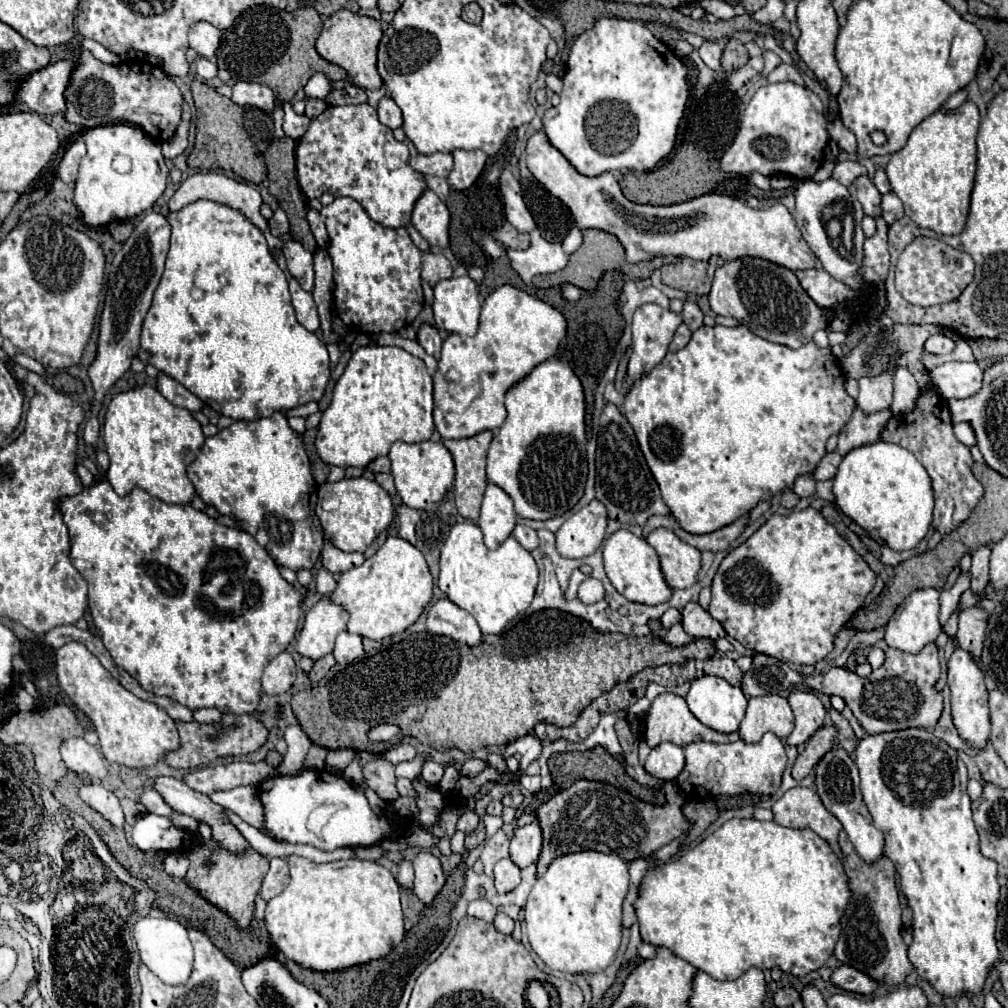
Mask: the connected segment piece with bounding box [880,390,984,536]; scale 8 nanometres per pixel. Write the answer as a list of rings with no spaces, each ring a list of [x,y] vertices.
[[[936,390],[922,392],[916,402],[916,410],[912,414],[892,416],[880,438],[884,442],[892,442],[910,450],[918,458],[918,462],[926,468],[932,480],[932,490],[936,498],[932,526],[942,536],[950,534],[960,522],[964,522],[970,516],[972,508],[982,498],[984,490],[982,490],[982,484],[972,476],[974,460],[970,456],[970,450],[954,436],[946,400],[938,396]]]

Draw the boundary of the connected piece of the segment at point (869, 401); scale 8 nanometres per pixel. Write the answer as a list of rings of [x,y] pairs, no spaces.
[[[892,364],[892,368],[888,368],[888,372],[884,372],[884,376],[864,376],[864,378],[858,380],[860,396],[858,396],[856,402],[866,414],[890,408],[896,368],[898,366]]]

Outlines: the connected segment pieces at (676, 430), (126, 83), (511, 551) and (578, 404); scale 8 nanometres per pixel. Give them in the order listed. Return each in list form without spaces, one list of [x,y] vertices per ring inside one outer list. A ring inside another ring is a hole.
[[[702,326],[692,334],[692,340],[688,342],[688,346],[684,346],[678,352],[668,352],[666,358],[660,362],[660,366],[654,366],[648,374],[640,376],[632,384],[632,388],[628,390],[628,394],[624,398],[622,410],[624,410],[626,420],[632,424],[634,432],[636,432],[636,438],[638,438],[642,454],[646,458],[646,464],[652,470],[652,476],[660,488],[662,500],[670,506],[672,516],[690,534],[710,534],[718,528],[732,524],[736,518],[748,514],[760,500],[768,500],[768,498],[776,496],[778,492],[792,488],[796,476],[814,472],[816,464],[826,454],[826,450],[824,450],[826,440],[832,434],[838,434],[842,430],[842,426],[852,416],[854,406],[856,406],[856,402],[844,390],[844,374],[842,374],[838,362],[832,360],[830,348],[822,350],[814,342],[808,342],[806,346],[802,346],[798,350],[790,350],[782,344],[774,344],[774,342],[768,342],[768,340],[752,334],[746,326],[740,326],[740,328]]]
[[[78,46],[74,56],[74,70],[70,84],[66,86],[66,122],[80,128],[96,128],[114,122],[128,122],[140,126],[152,140],[164,142],[174,136],[180,124],[180,112],[184,96],[174,82],[174,78],[156,78],[156,70],[148,64],[140,64],[134,74],[124,76],[120,68],[112,64],[102,64],[88,50]]]
[[[458,522],[452,526],[448,540],[440,550],[438,588],[450,602],[474,616],[482,634],[500,634],[500,630],[526,610],[534,598],[538,584],[538,566],[528,550],[514,538],[506,538],[496,550],[488,550],[482,542],[482,530],[474,522]]]
[[[548,358],[506,392],[504,406],[508,410],[506,422],[498,428],[488,450],[488,482],[500,486],[514,500],[520,518],[548,520],[564,514],[582,498],[588,474],[584,392],[578,376],[562,360]]]

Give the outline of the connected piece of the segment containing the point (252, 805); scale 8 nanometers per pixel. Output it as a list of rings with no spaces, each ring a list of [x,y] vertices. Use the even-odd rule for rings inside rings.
[[[238,786],[226,792],[214,792],[212,802],[220,804],[226,810],[232,810],[238,814],[246,824],[254,826],[262,834],[268,834],[264,828],[264,808],[258,802],[258,792],[252,786]]]

